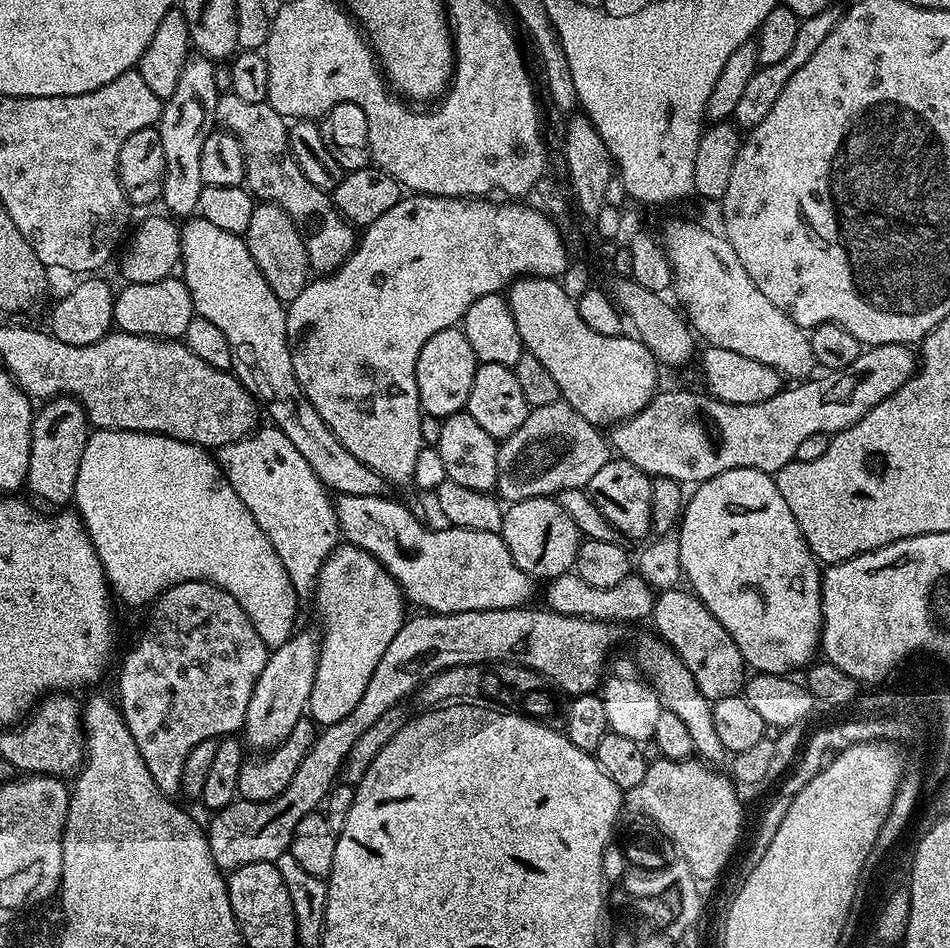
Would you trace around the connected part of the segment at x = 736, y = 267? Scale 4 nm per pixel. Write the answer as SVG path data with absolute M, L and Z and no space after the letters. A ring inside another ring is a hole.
M672 220L664 228L662 235L664 253L672 264L672 282L674 293L680 300L683 313L692 330L709 347L731 350L746 358L762 362L774 369L778 369L783 377L792 380L802 380L809 377L815 369L813 350L809 344L807 331L800 328L784 311L779 310L774 302L758 286L754 286L754 278L746 274L746 266L734 254L734 246L730 246L728 239L719 231L711 232L700 224L687 224L684 220Z

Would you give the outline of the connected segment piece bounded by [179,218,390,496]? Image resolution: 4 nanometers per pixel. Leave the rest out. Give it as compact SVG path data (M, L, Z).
M188 218L183 221L180 228L180 260L179 267L184 268L182 279L184 285L190 290L190 298L192 299L192 311L197 316L206 318L206 322L214 322L214 326L218 326L218 330L222 330L222 334L226 334L226 342L230 342L232 347L232 366L231 371L242 382L244 389L251 394L252 399L259 402L268 411L268 416L271 423L286 434L290 438L291 444L306 458L307 465L314 474L321 480L325 487L336 494L370 494L371 496L386 496L389 495L390 485L385 477L380 476L370 466L366 466L363 460L354 458L354 454L350 454L350 450L346 450L346 446L342 446L339 436L335 436L330 426L326 426L326 422L322 418L322 414L318 414L318 410L314 410L314 406L308 400L308 396L302 390L300 379L294 374L294 362L292 361L292 345L288 342L288 313L286 306L274 294L274 290L270 290L270 282L266 282L266 278L262 278L262 270L258 270L258 266L254 262L254 258L250 258L250 250L244 244L243 236L235 236L230 234L230 230L222 230L218 226L214 226L210 222L201 220L199 218Z

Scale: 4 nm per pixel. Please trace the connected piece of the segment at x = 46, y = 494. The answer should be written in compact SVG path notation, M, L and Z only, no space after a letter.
M58 396L51 400L43 401L35 409L33 418L32 418L32 437L30 438L30 466L28 467L28 475L26 477L26 488L27 491L32 491L34 495L37 496L38 499L41 500L44 504L60 504L56 506L64 506L64 504L73 499L76 495L76 479L78 478L78 466L82 462L82 450L86 450L86 442L88 441L88 437L90 435L90 425L88 423L88 415L84 413L84 407L78 403L72 396Z

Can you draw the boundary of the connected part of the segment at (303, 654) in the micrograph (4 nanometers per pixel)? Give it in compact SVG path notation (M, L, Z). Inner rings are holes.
M297 630L286 643L271 649L258 682L254 682L254 694L250 694L250 706L246 706L246 718L242 729L247 747L276 748L294 730L299 720L305 719L310 690L316 685L316 667L322 651L321 641L312 632Z

